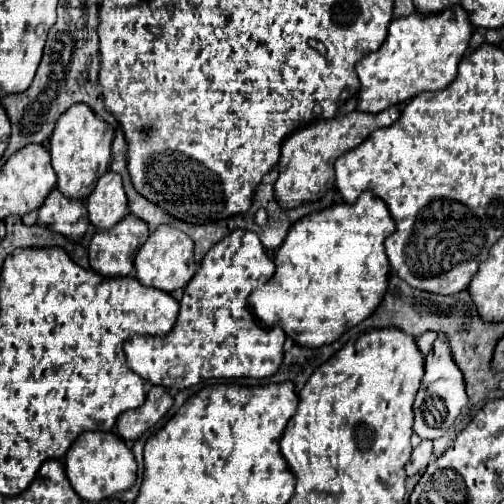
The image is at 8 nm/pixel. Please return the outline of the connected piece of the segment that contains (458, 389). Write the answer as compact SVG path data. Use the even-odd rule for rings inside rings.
M437 335L431 351L425 357L425 375L421 379L421 387L413 403L413 413L415 413L413 431L421 439L431 439L431 441L439 439L453 425L455 417L461 413L465 403L467 403L467 393L465 393L463 373L459 371L459 367L455 367L455 361L447 351L447 339L443 339L443 335Z

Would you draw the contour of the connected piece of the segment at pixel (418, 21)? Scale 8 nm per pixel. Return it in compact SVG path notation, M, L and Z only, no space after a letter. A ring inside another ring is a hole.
M453 7L427 17L411 13L409 17L393 19L381 49L363 57L355 67L361 81L357 111L379 113L393 105L403 105L423 91L447 87L457 75L457 65L469 45L471 31L473 27L467 21L463 7Z

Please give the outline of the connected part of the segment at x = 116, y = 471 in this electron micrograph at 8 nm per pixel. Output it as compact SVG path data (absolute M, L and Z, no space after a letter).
M87 431L79 435L79 439L71 445L71 451L65 455L65 473L73 487L73 491L79 495L81 501L103 501L109 499L115 493L127 491L135 483L135 471L137 463L131 453L131 449L125 445L119 435L111 431Z

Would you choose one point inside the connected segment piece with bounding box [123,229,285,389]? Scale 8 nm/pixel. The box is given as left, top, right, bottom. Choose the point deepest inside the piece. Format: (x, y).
(216, 337)

